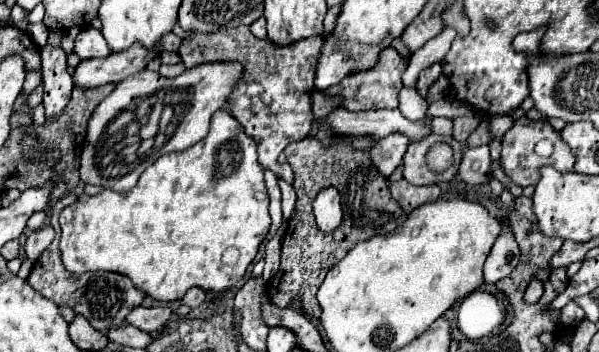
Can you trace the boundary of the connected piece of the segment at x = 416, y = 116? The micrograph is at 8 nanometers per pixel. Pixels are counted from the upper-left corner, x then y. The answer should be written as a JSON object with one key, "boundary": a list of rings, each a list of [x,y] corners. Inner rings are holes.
{"boundary":[[[404,86],[404,88],[400,90],[398,110],[409,120],[424,120],[428,106],[427,101],[416,92],[416,88]]]}

